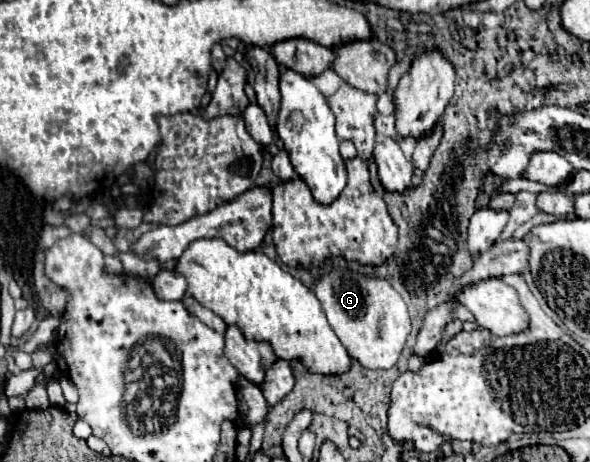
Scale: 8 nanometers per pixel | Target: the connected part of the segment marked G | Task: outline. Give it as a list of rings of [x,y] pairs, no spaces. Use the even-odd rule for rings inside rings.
[[[331,268],[313,282],[311,292],[321,302],[331,330],[353,360],[373,370],[387,370],[397,364],[411,332],[411,318],[403,298],[395,292],[389,280],[361,272],[357,272],[355,278],[349,268]]]

